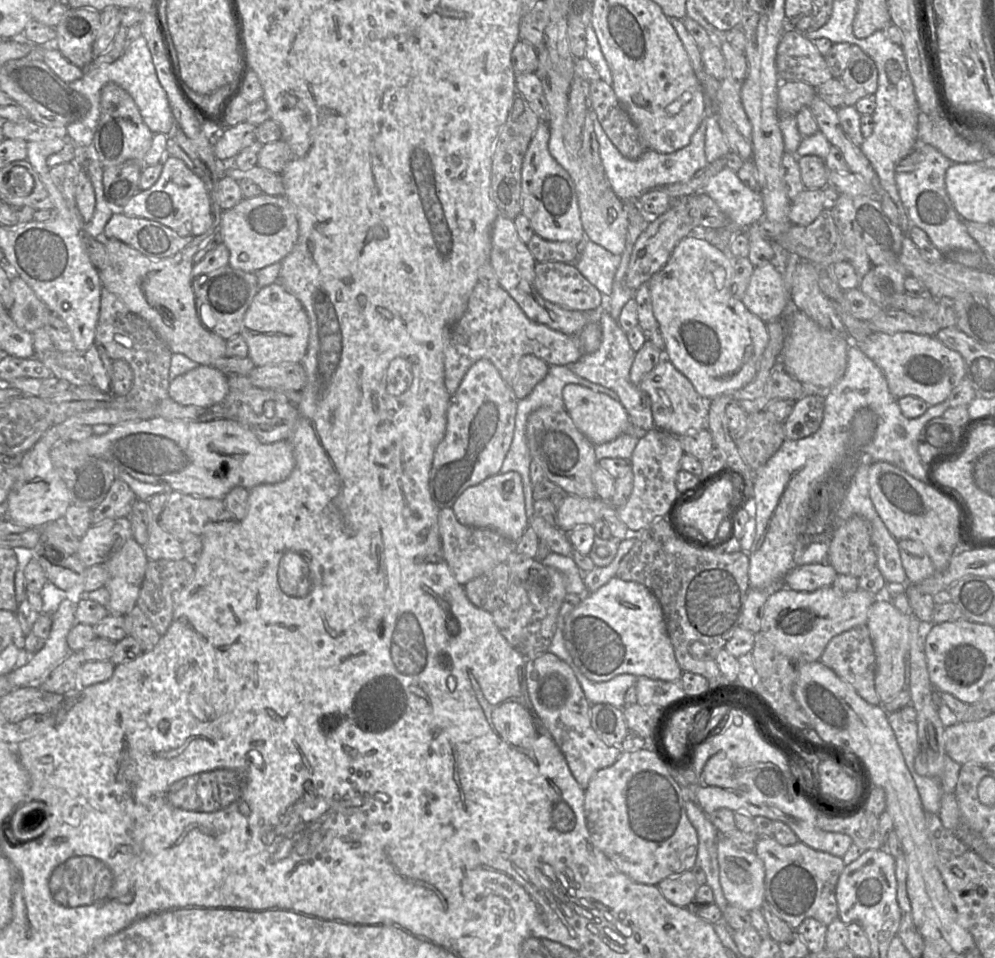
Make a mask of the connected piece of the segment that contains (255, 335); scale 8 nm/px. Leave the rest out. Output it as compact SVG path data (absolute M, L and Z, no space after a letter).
M279 282L259 288L246 311L240 336L248 345L248 358L256 367L301 363L308 349L310 322L302 303Z

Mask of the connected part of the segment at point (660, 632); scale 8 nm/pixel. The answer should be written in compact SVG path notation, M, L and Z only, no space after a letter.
M614 577L596 591L585 595L565 620L563 640L574 664L591 681L604 682L620 674L673 681L680 679L683 672L675 658L658 599L646 586L637 582Z

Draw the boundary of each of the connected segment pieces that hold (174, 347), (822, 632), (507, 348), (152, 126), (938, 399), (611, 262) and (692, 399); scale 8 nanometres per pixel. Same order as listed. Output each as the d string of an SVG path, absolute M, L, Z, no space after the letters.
M213 212L213 224L204 234L192 237L190 243L174 256L167 258L149 258L116 239L104 239L107 251L106 264L99 270L103 288L117 296L125 306L134 314L145 320L167 345L172 353L184 355L196 362L199 366L213 366L220 359L226 357L226 341L210 332L200 321L195 304L195 295L192 288L193 263L199 253L205 253L219 239L219 221L214 221L216 213Z
M832 586L811 592L792 590L788 587L778 588L768 595L764 606L761 630L758 633L762 634L777 652L795 663L819 661L833 637L866 624L869 609L875 600L876 596L860 588L851 592L842 592Z
M478 282L470 294L464 314L450 329L450 340L444 351L445 387L452 395L469 368L481 359L489 360L503 380L510 384L524 355L532 354L549 365L569 365L583 355L597 351L601 342L602 330L598 323L588 324L573 335L564 334L530 320L500 286Z
M143 36L132 41L124 54L116 61L109 64L90 64L88 67L83 67L83 69L83 76L68 84L87 99L89 110L82 119L67 125L66 139L79 147L87 147L91 144L100 117L101 90L108 83L119 85L131 95L143 121L153 134L170 135L172 133L173 115L168 95L159 82L152 54Z
M911 332L873 333L856 345L882 370L889 391L896 399L914 396L933 406L944 402L965 378L965 362L962 356L934 336Z
M583 239L577 245L579 254L574 266L604 296L609 296L622 256L612 254L589 239Z
M662 359L638 386L650 399L656 429L681 436L708 426L709 399L702 397L670 360Z

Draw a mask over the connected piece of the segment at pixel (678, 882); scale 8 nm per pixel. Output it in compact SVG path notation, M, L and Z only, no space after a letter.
M691 871L662 880L657 887L662 895L672 904L679 907L690 907L700 885Z

